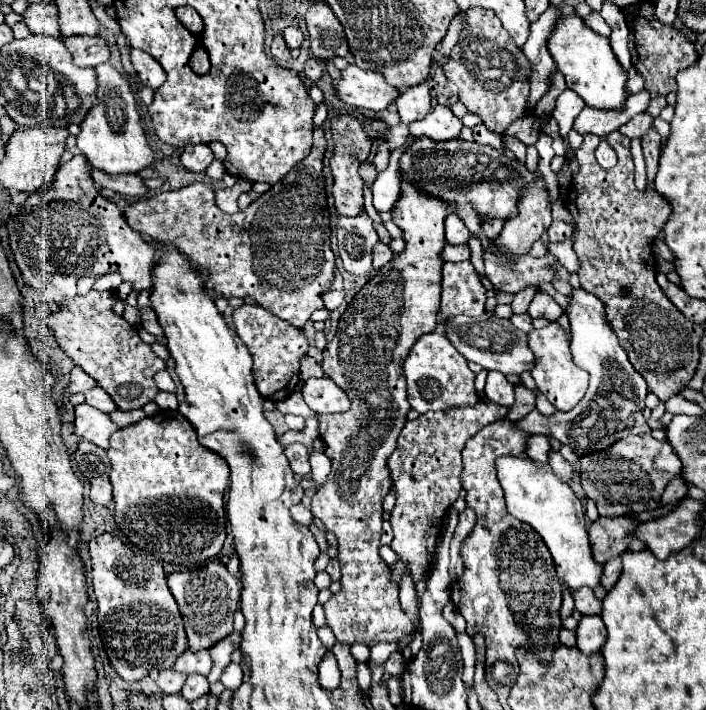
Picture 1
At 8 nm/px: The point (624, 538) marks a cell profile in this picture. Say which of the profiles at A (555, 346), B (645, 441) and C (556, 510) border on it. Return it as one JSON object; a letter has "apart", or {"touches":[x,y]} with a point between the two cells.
{"A":"apart","B":{"touches":[614,515]},"C":{"touches":[591,545]}}

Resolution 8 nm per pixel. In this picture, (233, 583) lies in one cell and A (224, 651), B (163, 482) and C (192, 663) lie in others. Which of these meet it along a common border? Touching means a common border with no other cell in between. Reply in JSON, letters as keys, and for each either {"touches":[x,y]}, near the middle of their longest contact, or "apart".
{"A":{"touches":[220,640]},"B":{"touches":[200,566]},"C":{"touches":[198,650]}}

